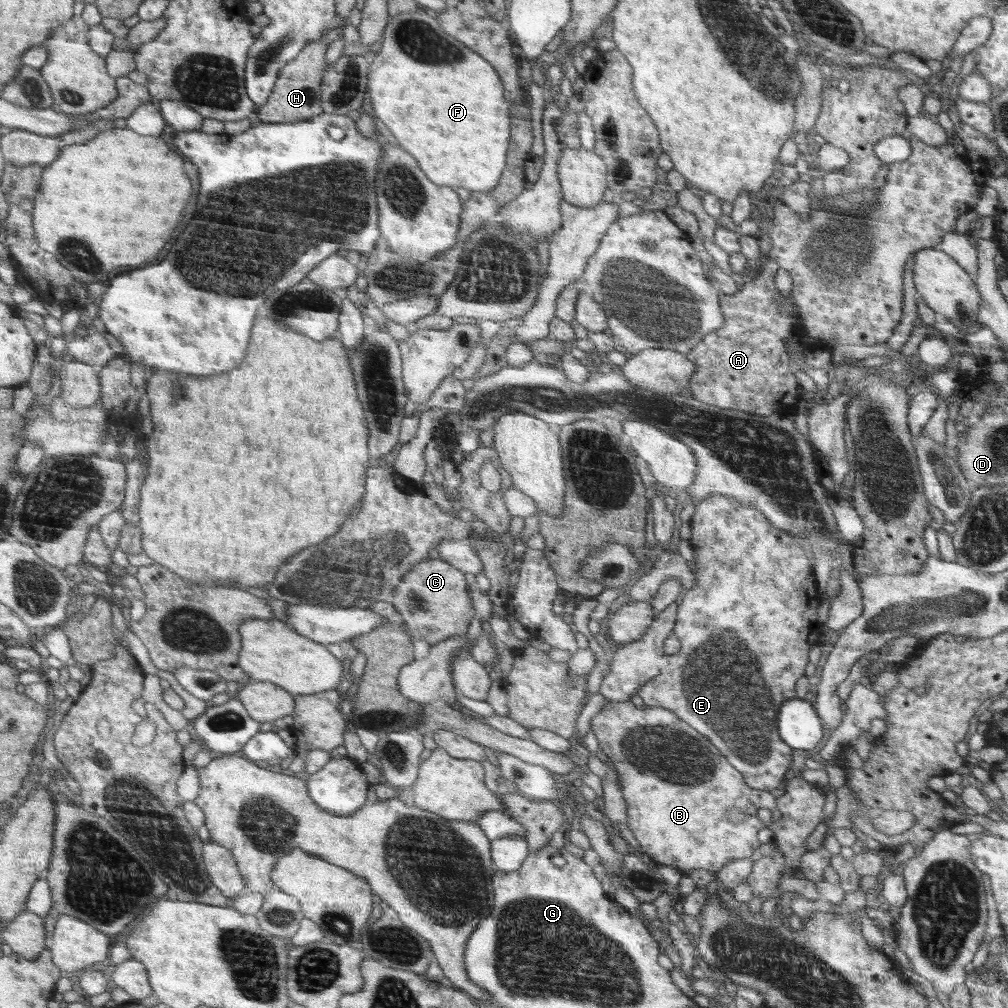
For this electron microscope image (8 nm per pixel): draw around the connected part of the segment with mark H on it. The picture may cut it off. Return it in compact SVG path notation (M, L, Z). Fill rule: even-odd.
M333 28L323 39L310 41L310 46L306 45L306 50L302 49L294 62L290 61L290 66L286 65L286 70L282 71L282 78L278 78L278 86L274 85L274 94L270 93L270 102L265 102L266 106L259 105L257 118L258 122L264 124L284 124L286 122L304 122L322 114L320 106L320 82L324 68L324 54L328 50L328 44L343 38L342 28Z

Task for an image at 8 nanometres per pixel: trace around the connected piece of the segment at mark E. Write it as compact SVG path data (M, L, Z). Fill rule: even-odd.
M710 495L702 502L695 503L695 511L689 522L691 525L691 537L689 543L694 553L695 565L697 572L694 574L695 579L692 589L686 590L678 600L677 619L673 628L673 633L681 642L680 650L674 656L666 656L666 668L660 670L660 674L656 678L651 678L645 682L638 690L637 694L643 698L646 707L666 707L668 710L674 711L678 718L685 719L687 723L695 731L713 742L714 746L724 754L724 758L733 766L742 772L745 783L756 790L774 790L780 788L778 784L787 776L788 766L790 766L790 746L780 737L780 731L777 729L778 710L786 700L794 699L794 684L798 678L804 676L804 668L808 664L808 652L810 648L818 642L822 628L818 622L818 605L820 604L821 595L816 590L815 576L812 576L812 566L810 566L810 558L804 556L801 546L796 546L799 540L796 540L788 532L776 528L766 515L762 514L759 508L754 505L747 505L744 502L734 500L730 497L722 495Z

